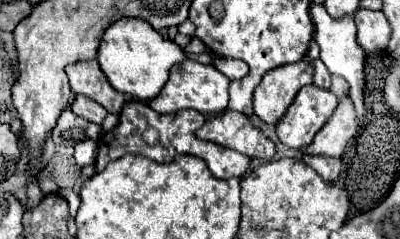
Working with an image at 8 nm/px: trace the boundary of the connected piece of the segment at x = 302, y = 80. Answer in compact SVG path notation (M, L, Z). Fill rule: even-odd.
M309 57L301 59L299 63L267 71L253 93L255 115L263 123L277 125L295 99L297 91L311 83L311 73L313 65Z

